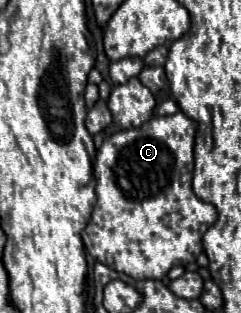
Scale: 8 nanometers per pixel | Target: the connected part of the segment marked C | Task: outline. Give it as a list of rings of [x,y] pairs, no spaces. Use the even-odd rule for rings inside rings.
[[[182,111],[174,113],[174,115],[166,115],[166,117],[160,117],[160,115],[154,115],[150,121],[146,121],[142,127],[138,129],[124,129],[124,131],[118,131],[114,135],[110,135],[102,147],[98,149],[98,155],[96,155],[96,163],[94,163],[94,175],[96,175],[96,195],[98,195],[98,203],[92,211],[92,217],[86,225],[86,229],[82,231],[82,241],[88,249],[88,253],[108,265],[110,269],[118,271],[118,273],[126,273],[134,279],[162,279],[164,275],[168,275],[168,271],[174,267],[174,265],[186,265],[190,261],[196,261],[196,257],[202,253],[202,237],[204,233],[214,225],[216,221],[216,207],[212,203],[206,203],[202,199],[196,197],[196,193],[192,191],[192,169],[194,169],[194,133],[196,133],[196,123],[192,119],[188,119],[186,115],[182,115]]]

